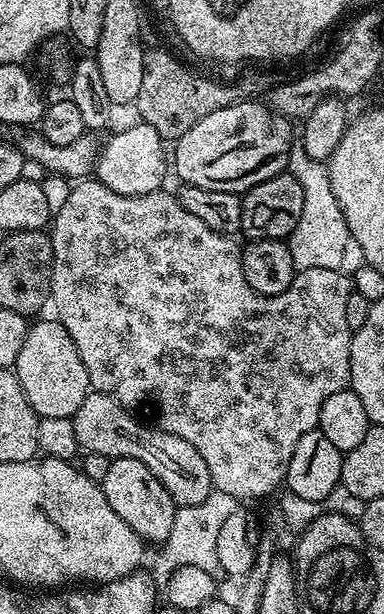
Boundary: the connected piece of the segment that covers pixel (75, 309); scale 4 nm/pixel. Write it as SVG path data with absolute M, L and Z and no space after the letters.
M88 177L76 182L72 186L65 205L61 205L61 209L54 212L53 222L49 227L49 234L51 237L51 248L53 249L50 302L53 304L53 307L55 303L56 312L54 311L54 314L57 316L59 322L65 325L65 329L69 329L69 337L73 337L73 345L77 345L77 353L81 353L81 361L85 361L85 373L89 373L91 387L94 390L100 391L102 395L113 397L126 411L130 411L136 416L150 421L158 430L181 437L181 441L189 441L189 445L193 445L193 449L197 449L197 453L201 453L201 457L205 457L205 465L209 465L209 477L211 478L211 485L214 490L221 493L229 493L229 497L233 497L236 501L243 501L243 499L263 499L266 495L273 494L278 487L282 488L287 478L289 461L293 457L293 449L297 449L297 441L301 441L301 437L305 437L305 433L318 428L321 405L325 401L325 397L330 397L332 393L344 390L351 382L349 353L351 352L351 336L353 333L349 329L349 321L345 321L345 301L349 301L349 297L351 296L353 290L352 280L348 276L346 279L343 276L344 272L342 270L305 269L296 274L294 281L289 285L289 289L285 289L276 295L262 295L261 293L257 293L251 288L249 281L245 281L240 244L235 244L236 240L232 236L217 233L213 229L209 229L209 225L204 225L198 217L193 217L193 213L188 213L172 192L170 195L167 189L160 189L153 193L145 193L144 195L122 195L121 193L113 193L113 189L109 189L95 177Z

